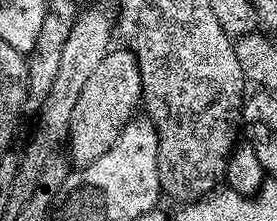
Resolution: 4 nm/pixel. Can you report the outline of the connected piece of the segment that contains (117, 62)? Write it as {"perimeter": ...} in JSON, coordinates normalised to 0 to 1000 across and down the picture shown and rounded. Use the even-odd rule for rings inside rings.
{"perimeter":[[[390,222],[365,290],[350,290],[264,484],[235,679],[242,670],[256,692],[274,756],[318,751],[336,742],[336,724],[350,724],[350,706],[379,706],[379,688],[394,688],[394,670],[422,652],[422,615],[437,615],[437,597],[491,529],[509,480],[513,371],[498,271],[469,222],[415,222]]]}

